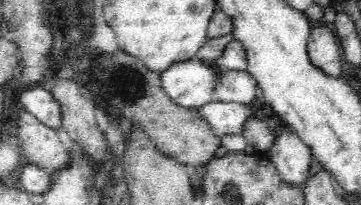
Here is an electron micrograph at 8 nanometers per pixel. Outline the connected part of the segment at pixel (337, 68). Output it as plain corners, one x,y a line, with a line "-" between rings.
330,25
312,28
307,41
310,61
331,77
341,77
340,44

